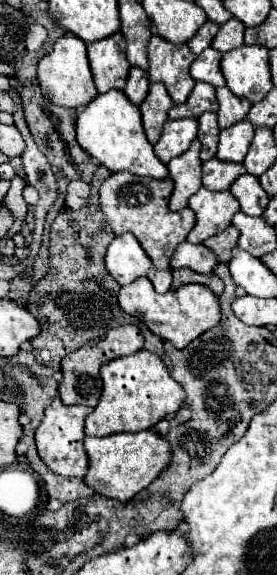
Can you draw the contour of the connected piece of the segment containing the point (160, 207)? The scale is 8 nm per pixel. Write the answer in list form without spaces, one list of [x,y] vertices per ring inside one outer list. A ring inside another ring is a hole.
[[[130,172],[110,174],[110,178],[104,180],[100,188],[100,206],[114,234],[116,236],[124,232],[136,234],[138,242],[142,244],[146,254],[152,258],[158,270],[170,270],[170,258],[176,246],[186,240],[188,232],[196,224],[196,214],[190,208],[184,208],[178,212],[172,212],[168,208],[168,198],[172,190],[174,190],[174,184],[170,178],[154,180],[154,178],[142,178]]]

